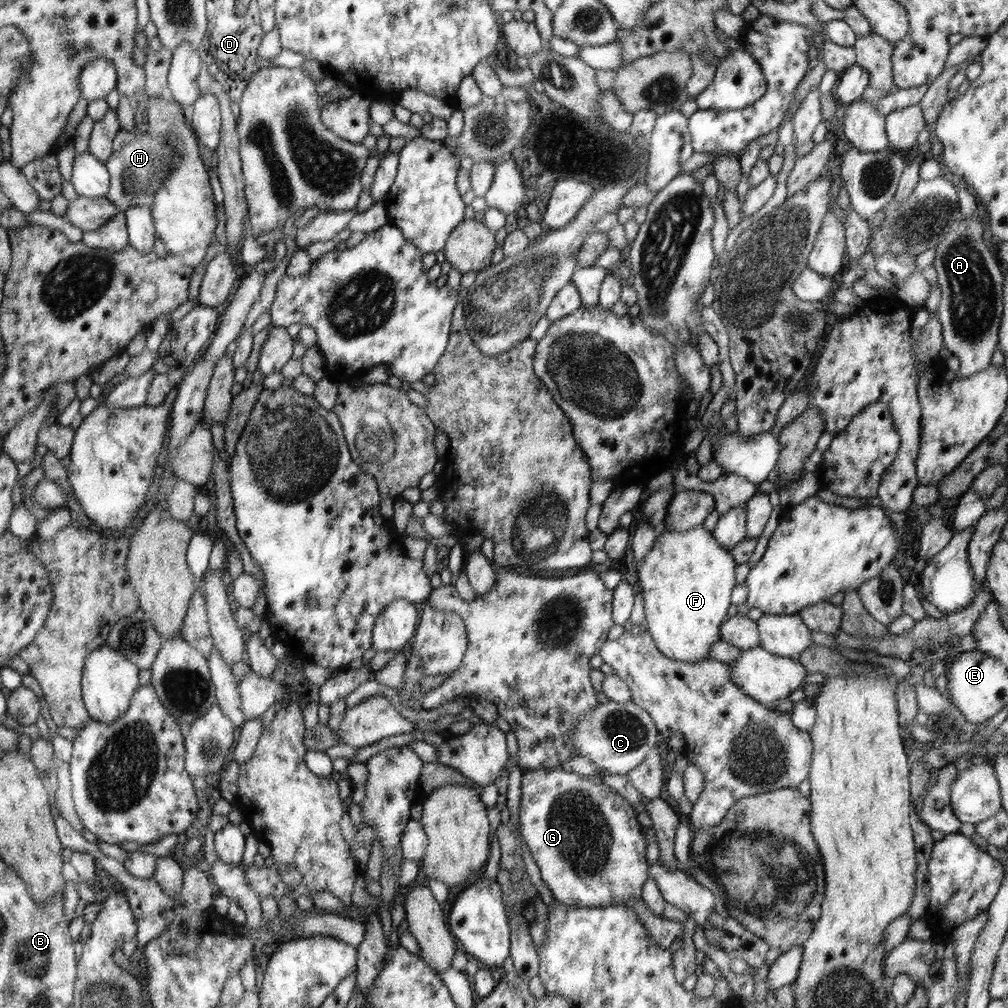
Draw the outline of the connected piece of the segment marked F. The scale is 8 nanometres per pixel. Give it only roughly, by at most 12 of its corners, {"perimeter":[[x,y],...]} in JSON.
{"perimeter":[[704,527],[657,529],[638,566],[646,631],[709,658],[737,562]]}

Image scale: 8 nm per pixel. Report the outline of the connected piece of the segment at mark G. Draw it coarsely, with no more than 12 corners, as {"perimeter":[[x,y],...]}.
{"perimeter":[[561,768],[524,771],[519,824],[556,901],[642,900],[628,800]]}

